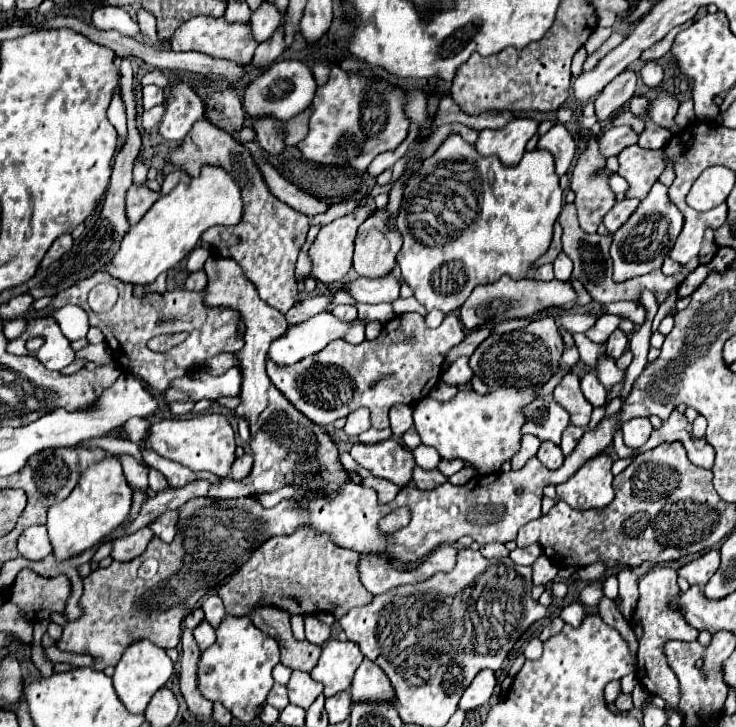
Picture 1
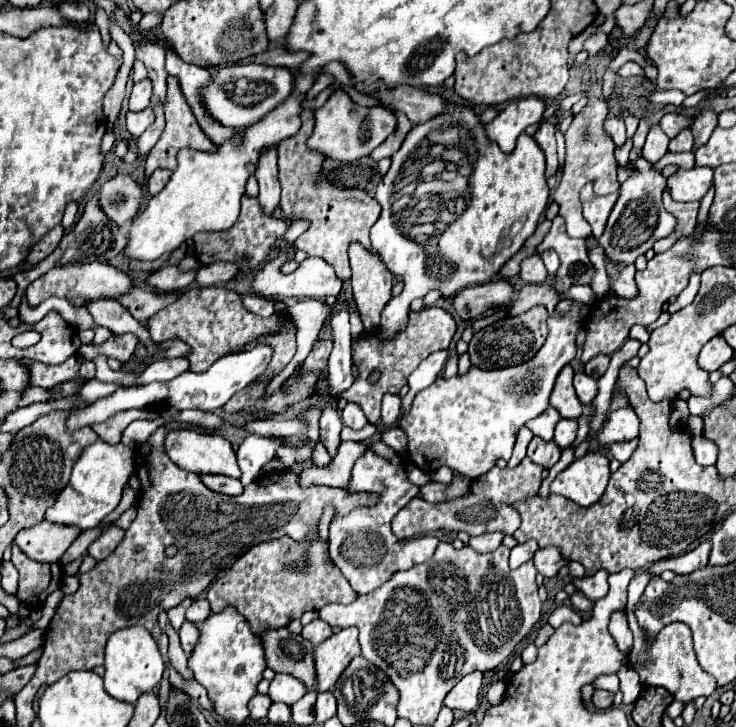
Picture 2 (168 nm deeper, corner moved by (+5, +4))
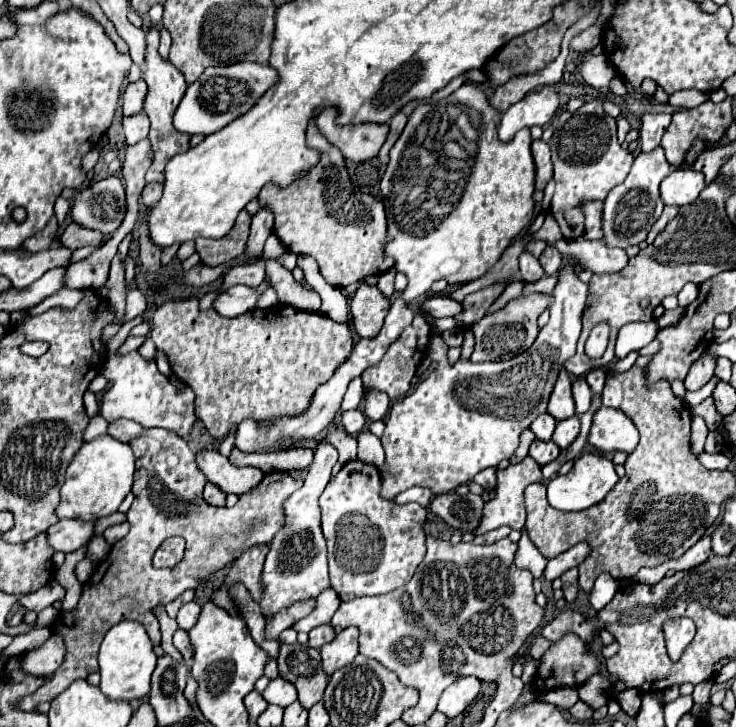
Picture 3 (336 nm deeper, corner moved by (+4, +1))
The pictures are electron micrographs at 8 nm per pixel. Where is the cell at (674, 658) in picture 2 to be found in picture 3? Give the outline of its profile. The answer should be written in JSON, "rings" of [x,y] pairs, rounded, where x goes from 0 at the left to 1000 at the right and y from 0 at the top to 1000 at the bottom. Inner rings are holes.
{"rings":[[[920,849],[910,851],[901,860],[901,872],[904,872],[904,889],[909,897],[912,908],[923,908],[925,897],[931,889],[942,880],[944,875],[944,858],[939,850]]]}

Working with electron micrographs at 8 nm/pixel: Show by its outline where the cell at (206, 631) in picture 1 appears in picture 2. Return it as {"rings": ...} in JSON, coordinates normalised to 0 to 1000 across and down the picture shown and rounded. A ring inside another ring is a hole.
{"rings":[[[250,854],[250,860],[245,862],[242,871],[245,871],[245,882],[247,882],[247,890],[250,890],[253,901],[258,901],[264,895],[264,890],[266,890],[269,876],[272,876],[269,862],[264,857],[258,857],[258,854]]]}

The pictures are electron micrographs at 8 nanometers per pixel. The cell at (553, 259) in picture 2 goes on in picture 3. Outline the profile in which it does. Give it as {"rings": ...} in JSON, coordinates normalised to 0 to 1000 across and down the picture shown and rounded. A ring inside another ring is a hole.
{"rings":[[[743,338],[738,344],[738,349],[732,352],[732,358],[735,358],[735,366],[738,366],[740,377],[757,377],[762,363],[765,363],[765,352],[760,349],[760,344],[754,338]]]}

